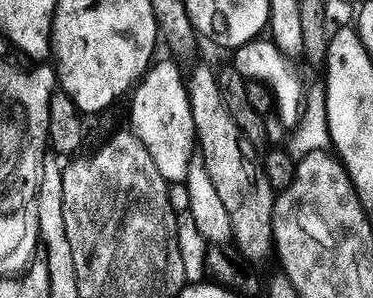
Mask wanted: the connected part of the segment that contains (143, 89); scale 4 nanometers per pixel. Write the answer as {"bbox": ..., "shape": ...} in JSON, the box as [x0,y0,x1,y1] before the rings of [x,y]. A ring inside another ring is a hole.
{"bbox":[132,59,193,186],"shape":[[[174,59],[160,60],[154,63],[147,75],[143,77],[140,84],[134,89],[133,98],[133,125],[132,131],[141,143],[148,148],[158,172],[173,186],[184,185],[189,174],[189,164],[193,157],[192,143],[188,142],[190,136],[173,136],[173,128],[183,124],[183,120],[175,120],[175,112],[183,112],[183,104],[188,100],[188,87],[184,75]],[[185,142],[185,146],[183,145]]]}

